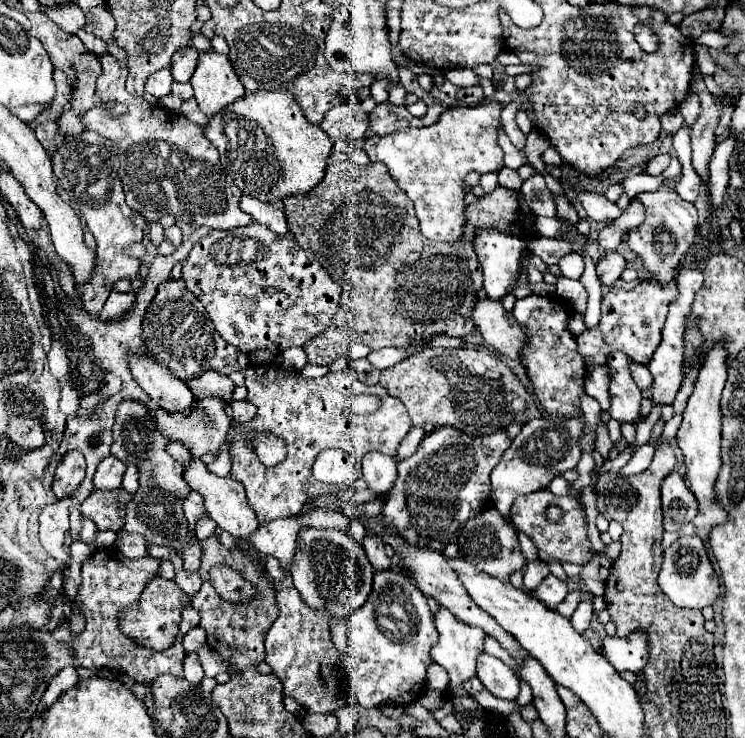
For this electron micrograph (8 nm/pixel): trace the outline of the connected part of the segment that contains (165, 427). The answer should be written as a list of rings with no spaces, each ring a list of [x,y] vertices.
[[[203,398],[200,405],[202,405],[202,410],[204,411],[194,412],[186,417],[178,412],[170,413],[166,410],[161,410],[161,408],[157,408],[157,410],[151,412],[153,418],[155,418],[155,422],[159,424],[159,432],[163,436],[167,436],[169,440],[177,440],[177,442],[185,444],[197,458],[201,458],[201,454],[205,454],[205,452],[219,454],[219,448],[223,446],[225,436],[229,432],[229,424],[231,424],[231,418],[227,416],[227,412],[223,408],[225,404],[220,399]]]

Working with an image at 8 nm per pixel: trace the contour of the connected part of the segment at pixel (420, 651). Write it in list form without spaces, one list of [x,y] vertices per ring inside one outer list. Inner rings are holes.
[[[395,566],[375,572],[367,604],[349,616],[349,644],[343,670],[357,704],[373,708],[385,702],[397,702],[401,706],[413,702],[425,686],[427,668],[433,664],[429,650],[437,638],[427,596],[413,580]]]

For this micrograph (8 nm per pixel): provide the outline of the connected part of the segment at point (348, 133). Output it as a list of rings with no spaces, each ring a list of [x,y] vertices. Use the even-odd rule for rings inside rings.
[[[339,104],[325,114],[321,128],[333,140],[361,140],[369,130],[369,114],[361,108],[361,104]]]

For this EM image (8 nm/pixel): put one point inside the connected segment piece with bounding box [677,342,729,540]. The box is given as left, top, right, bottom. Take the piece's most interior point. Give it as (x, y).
(699, 437)

